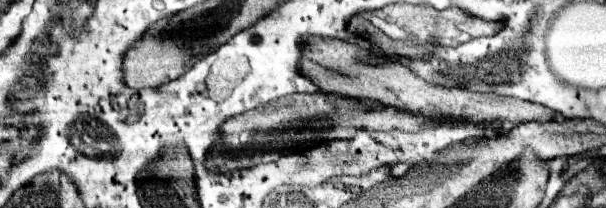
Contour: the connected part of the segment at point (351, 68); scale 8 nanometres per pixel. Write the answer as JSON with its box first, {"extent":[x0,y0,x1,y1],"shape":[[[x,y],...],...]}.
{"extent":[299,36,553,134],"shape":[[[309,36],[307,42],[309,44],[305,44],[303,56],[299,60],[299,68],[301,68],[299,72],[305,74],[305,78],[315,82],[317,88],[327,94],[381,100],[387,106],[395,106],[395,108],[419,112],[419,114],[443,114],[443,116],[453,114],[453,116],[465,118],[471,124],[489,124],[501,134],[509,132],[513,126],[521,122],[553,120],[553,112],[541,104],[531,104],[531,102],[511,98],[511,96],[479,94],[479,92],[471,92],[465,88],[445,88],[439,84],[427,84],[405,64],[391,64],[391,62],[385,62],[381,66],[363,64],[363,60],[369,58],[369,54],[367,50],[359,48],[353,42],[319,38],[319,36],[315,38]]]}

